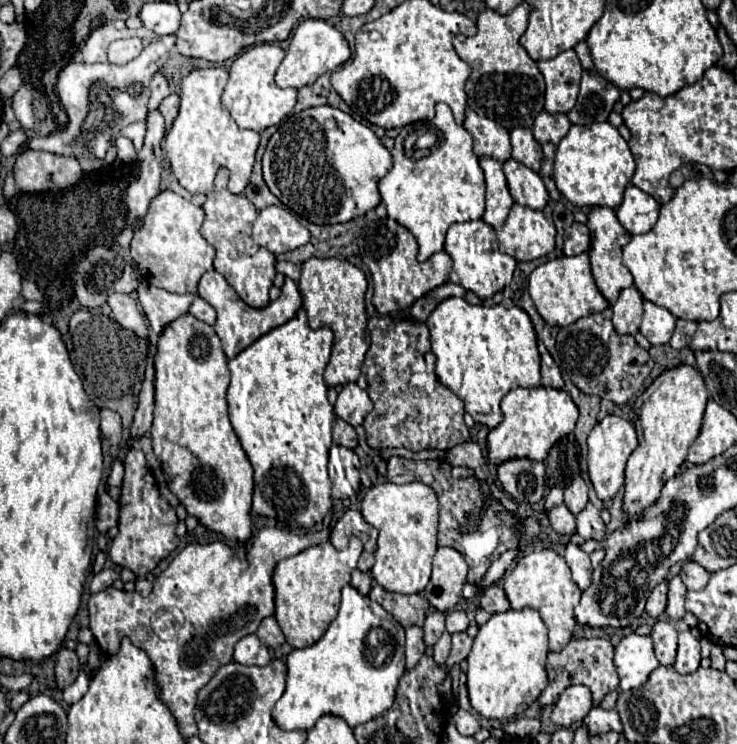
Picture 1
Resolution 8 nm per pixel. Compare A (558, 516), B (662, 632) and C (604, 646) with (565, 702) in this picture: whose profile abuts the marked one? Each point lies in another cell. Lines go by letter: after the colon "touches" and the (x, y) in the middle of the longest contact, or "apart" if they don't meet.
A: apart
B: apart
C: touches (577, 684)

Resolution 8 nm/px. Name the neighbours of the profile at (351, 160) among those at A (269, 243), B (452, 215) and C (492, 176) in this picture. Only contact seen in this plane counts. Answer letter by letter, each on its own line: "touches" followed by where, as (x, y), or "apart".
A: touches (291, 211)
B: touches (384, 176)
C: apart

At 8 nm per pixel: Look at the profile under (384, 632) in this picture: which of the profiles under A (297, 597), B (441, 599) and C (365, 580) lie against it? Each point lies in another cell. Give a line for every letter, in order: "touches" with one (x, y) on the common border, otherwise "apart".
A: touches (328, 625)
B: apart
C: touches (358, 590)

